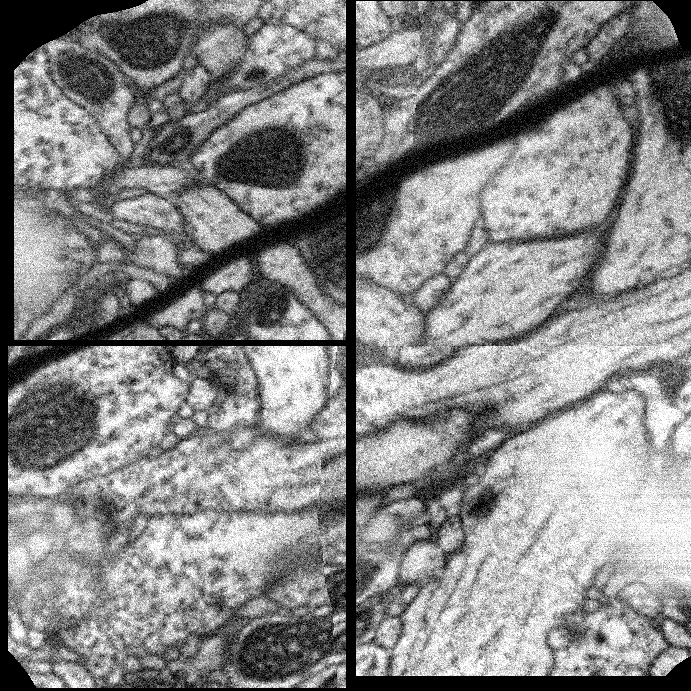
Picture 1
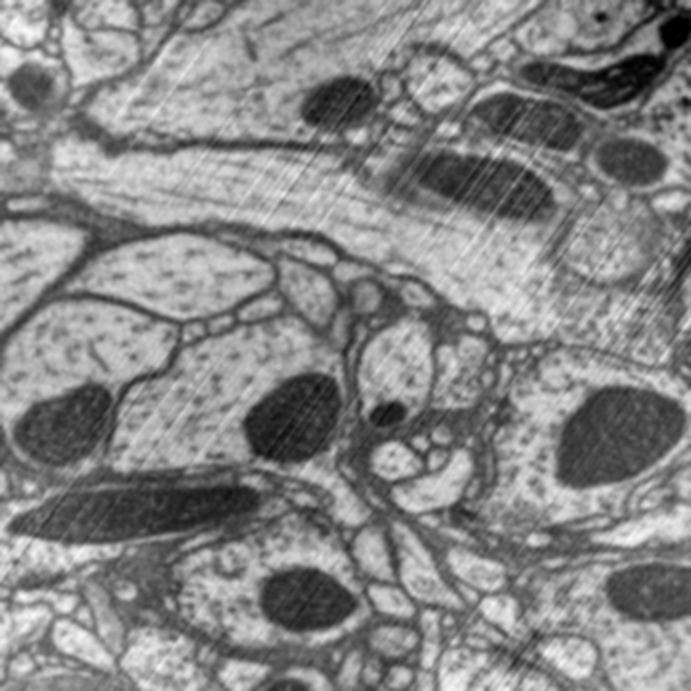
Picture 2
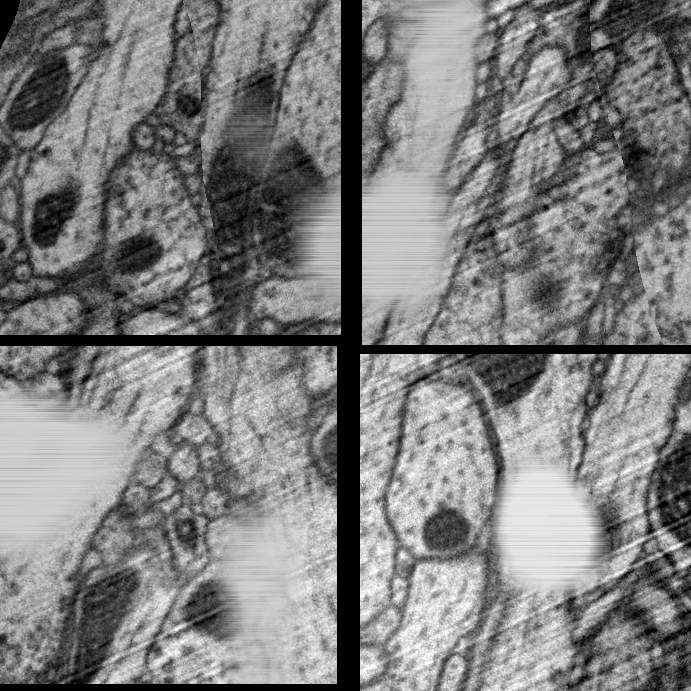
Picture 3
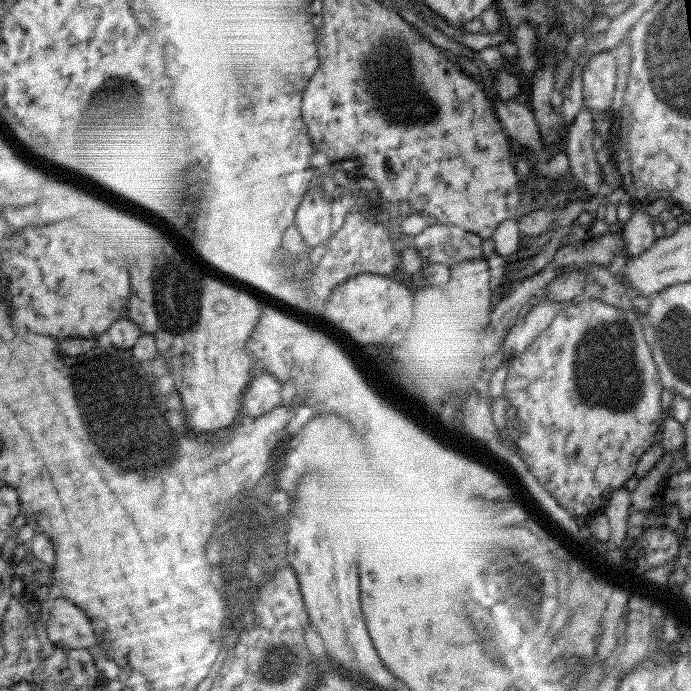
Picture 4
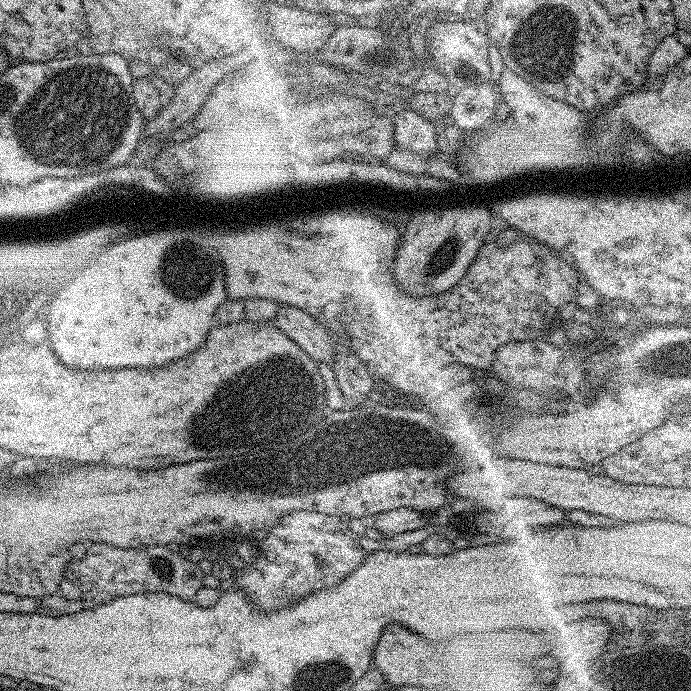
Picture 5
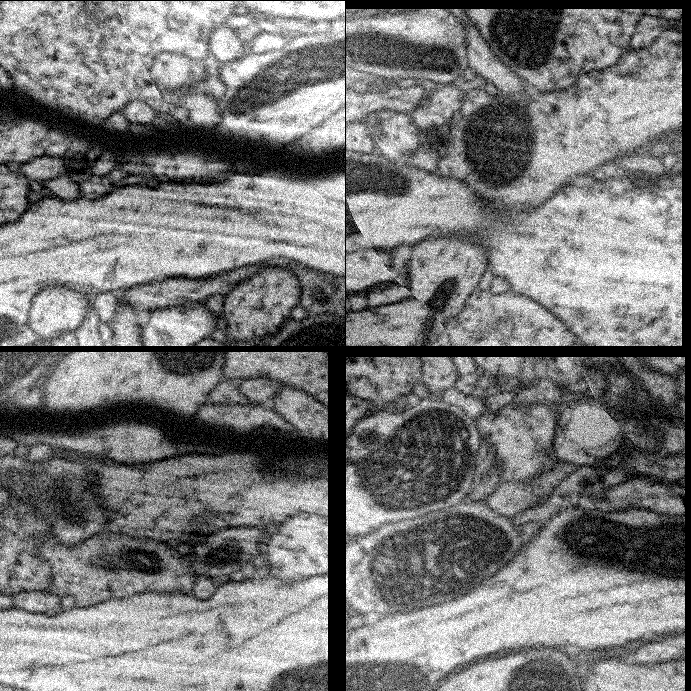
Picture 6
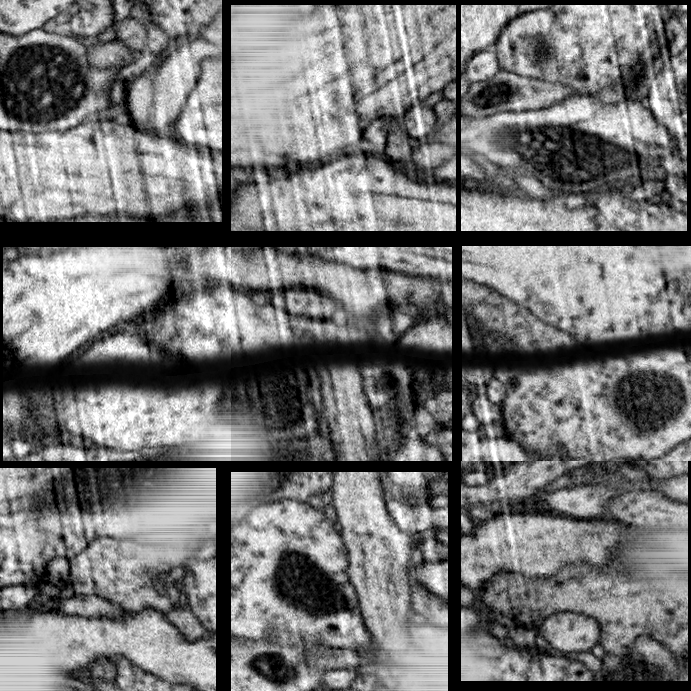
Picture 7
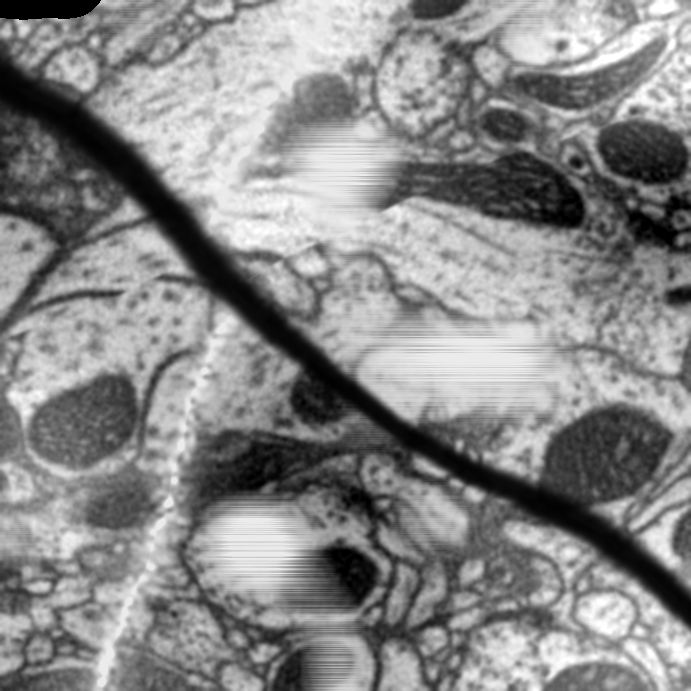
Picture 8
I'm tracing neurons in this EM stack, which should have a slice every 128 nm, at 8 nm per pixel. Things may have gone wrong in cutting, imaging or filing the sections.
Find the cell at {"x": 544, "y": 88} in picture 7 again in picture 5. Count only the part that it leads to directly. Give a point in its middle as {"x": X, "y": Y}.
{"x": 471, "y": 109}

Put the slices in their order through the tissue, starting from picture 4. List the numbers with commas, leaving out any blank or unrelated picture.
4, 8, 2, 1, 7, 3, 5, 6

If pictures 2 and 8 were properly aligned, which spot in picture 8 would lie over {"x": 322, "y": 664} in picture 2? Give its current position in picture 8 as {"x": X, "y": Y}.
{"x": 353, "y": 636}

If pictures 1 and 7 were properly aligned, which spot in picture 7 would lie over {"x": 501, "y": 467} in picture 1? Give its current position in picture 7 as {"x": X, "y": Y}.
{"x": 307, "y": 151}

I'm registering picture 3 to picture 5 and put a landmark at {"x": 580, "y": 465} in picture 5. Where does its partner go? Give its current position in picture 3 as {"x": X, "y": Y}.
{"x": 497, "y": 203}

